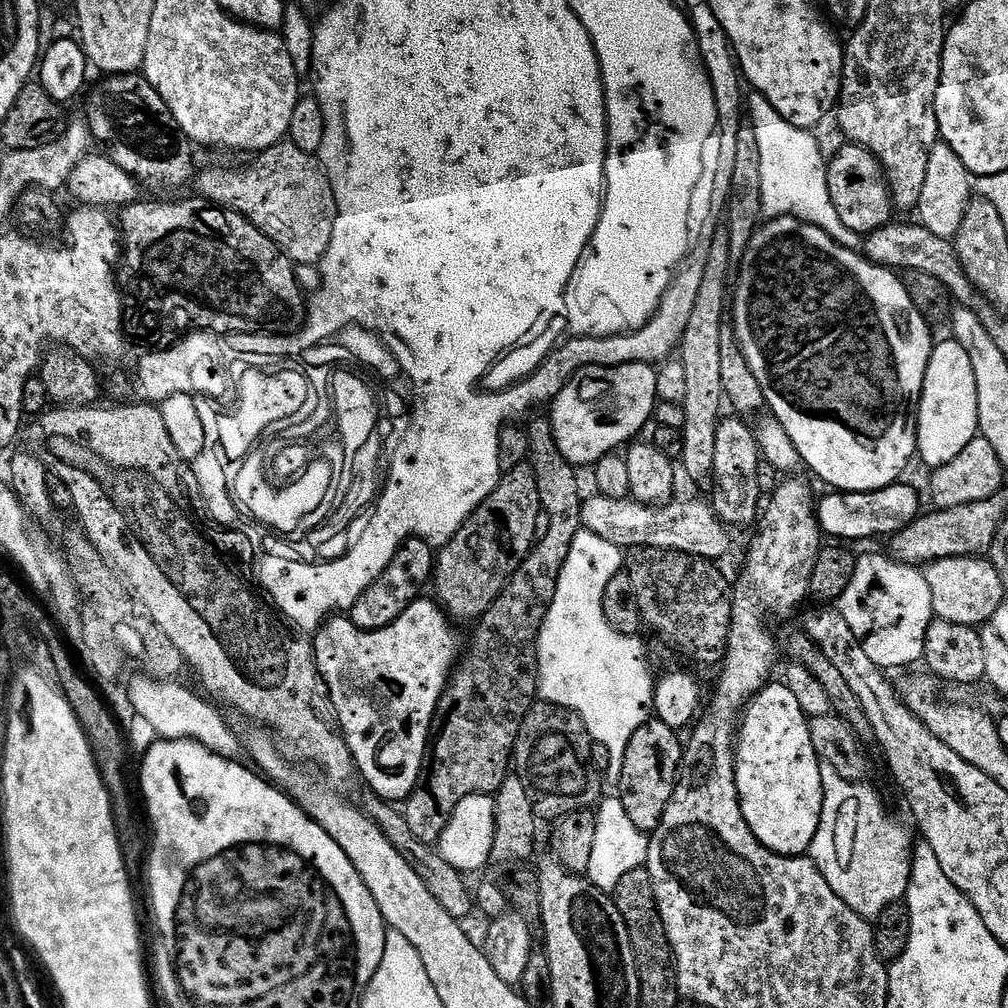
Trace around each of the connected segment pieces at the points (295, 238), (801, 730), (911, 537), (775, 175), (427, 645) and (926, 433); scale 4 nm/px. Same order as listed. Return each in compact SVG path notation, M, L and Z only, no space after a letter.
M281 142L272 148L265 148L255 157L256 165L245 172L220 172L208 185L203 195L211 203L221 208L233 208L241 212L255 228L262 230L266 238L270 238L280 249L297 264L319 265L326 254L330 240L334 238L334 222L336 221L336 199L330 182L324 176L319 159L313 153L298 150L291 142Z
M772 682L743 709L734 740L742 814L760 845L789 858L804 856L811 849L822 818L822 774L808 722L788 685Z
M1000 498L983 500L977 504L932 510L932 513L921 515L910 526L906 526L891 537L891 551L895 559L902 564L927 566L935 560L946 558L966 558L967 556L983 557L991 553L996 530L1005 519L1004 504Z
M752 90L749 93L749 96L748 93L746 96L746 116L747 119L748 116L752 119L749 120L750 127L754 130L754 138L758 138L758 155L762 157L761 213L768 218L793 216L796 220L806 222L810 226L818 226L818 230L830 234L830 238L834 238L843 248L859 249L862 244L861 233L850 230L846 222L838 218L838 210L834 210L834 202L830 198L828 185L828 160L820 149L819 142L812 137L813 133L807 128L799 128L786 122L786 118L782 118L782 114L778 114L778 110L770 106L770 102L761 92Z
M421 598L395 624L376 632L362 630L348 618L332 618L315 633L316 669L332 697L336 720L350 746L356 771L361 777L364 775L365 782L384 800L407 801L424 770L436 707L458 660L451 626L449 617L435 599Z
M955 338L950 342L942 342L933 347L930 354L930 362L926 366L926 378L924 389L920 395L918 415L916 418L916 446L918 449L918 460L935 470L946 466L948 462L954 462L966 446L980 431L978 422L978 382L974 382L974 366L970 366L970 354L962 350L962 346Z

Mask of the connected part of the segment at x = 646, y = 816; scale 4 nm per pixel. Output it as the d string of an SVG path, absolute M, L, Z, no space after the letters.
M658 718L647 720L638 730L634 730L634 738L630 738L630 746L626 746L624 757L620 763L620 792L618 799L626 806L626 814L630 814L630 822L638 826L645 834L655 832L664 816L670 798L676 792L680 782L680 773L684 763L685 745L680 744L677 729L666 726Z

